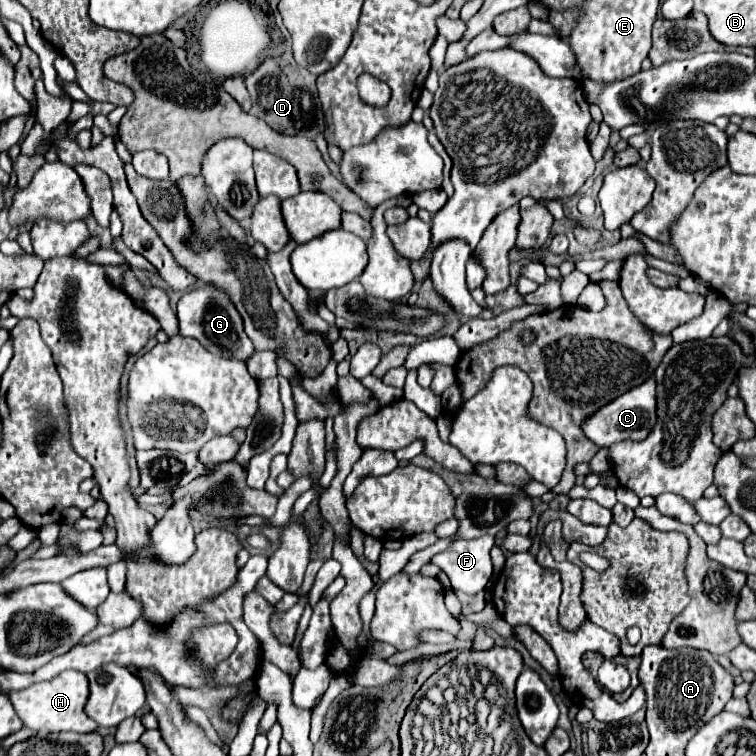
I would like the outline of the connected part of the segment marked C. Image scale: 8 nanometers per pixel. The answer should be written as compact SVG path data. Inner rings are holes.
M649 378L641 386L631 388L629 392L621 394L619 398L615 398L613 402L609 402L601 410L597 410L597 414L593 414L589 420L585 420L583 432L597 446L609 448L615 442L623 442L623 440L639 442L639 440L647 438L647 434L651 432L651 426L655 426L655 380L653 378Z

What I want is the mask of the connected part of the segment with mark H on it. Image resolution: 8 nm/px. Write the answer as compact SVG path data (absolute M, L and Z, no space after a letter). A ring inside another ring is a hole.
M67 670L49 682L39 682L25 690L11 692L9 698L11 698L15 712L23 720L23 726L27 726L27 728L47 730L47 732L63 732L63 730L95 732L99 728L97 722L91 720L83 710L85 702L89 698L89 680L85 674Z

